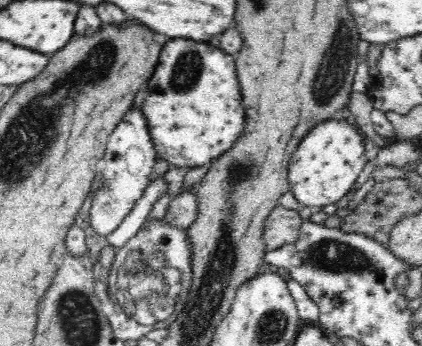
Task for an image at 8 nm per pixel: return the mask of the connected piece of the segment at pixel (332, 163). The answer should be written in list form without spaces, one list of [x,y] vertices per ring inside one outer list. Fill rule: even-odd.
[[[332,118],[313,126],[300,141],[289,163],[290,190],[300,206],[319,210],[348,194],[368,162],[365,152],[363,134],[350,119]]]

